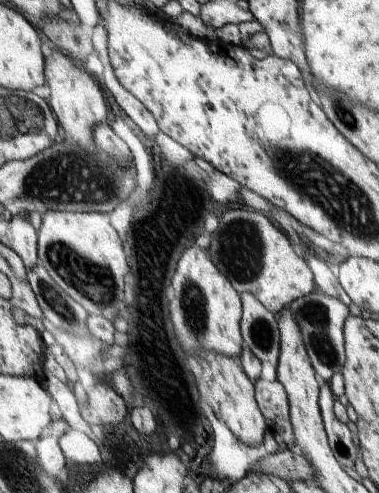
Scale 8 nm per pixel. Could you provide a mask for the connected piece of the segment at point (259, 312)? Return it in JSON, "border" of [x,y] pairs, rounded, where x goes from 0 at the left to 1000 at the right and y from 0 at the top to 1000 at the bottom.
{"border":[[[660,592],[633,596],[639,688],[689,734],[734,740],[739,724],[739,669],[720,635]]]}

